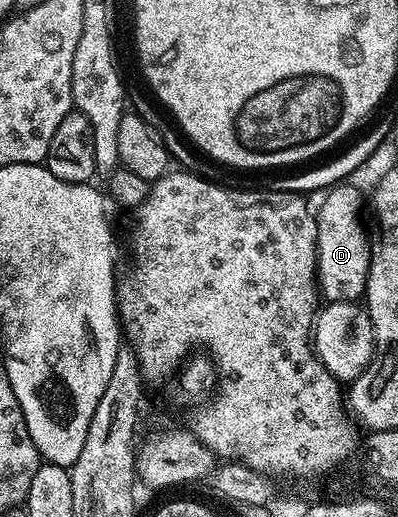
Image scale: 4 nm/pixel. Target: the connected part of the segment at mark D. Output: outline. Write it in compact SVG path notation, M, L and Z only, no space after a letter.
M338 184L324 195L321 207L316 207L317 220L317 288L326 303L357 302L365 293L369 275L369 256L371 253L371 234L361 223L361 194L350 184Z

